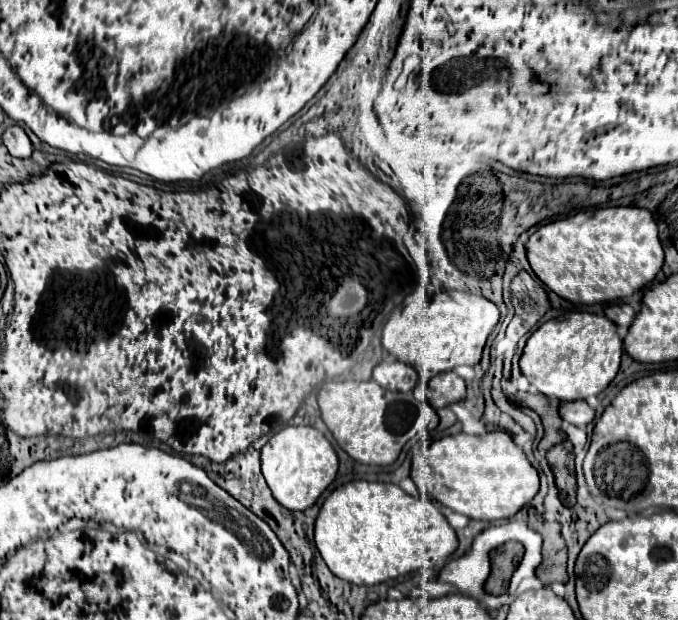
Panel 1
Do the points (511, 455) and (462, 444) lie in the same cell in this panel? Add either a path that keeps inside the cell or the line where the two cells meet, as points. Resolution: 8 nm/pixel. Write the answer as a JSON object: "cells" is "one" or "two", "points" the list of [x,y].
{"cells":"one","points":[[509,458]]}

